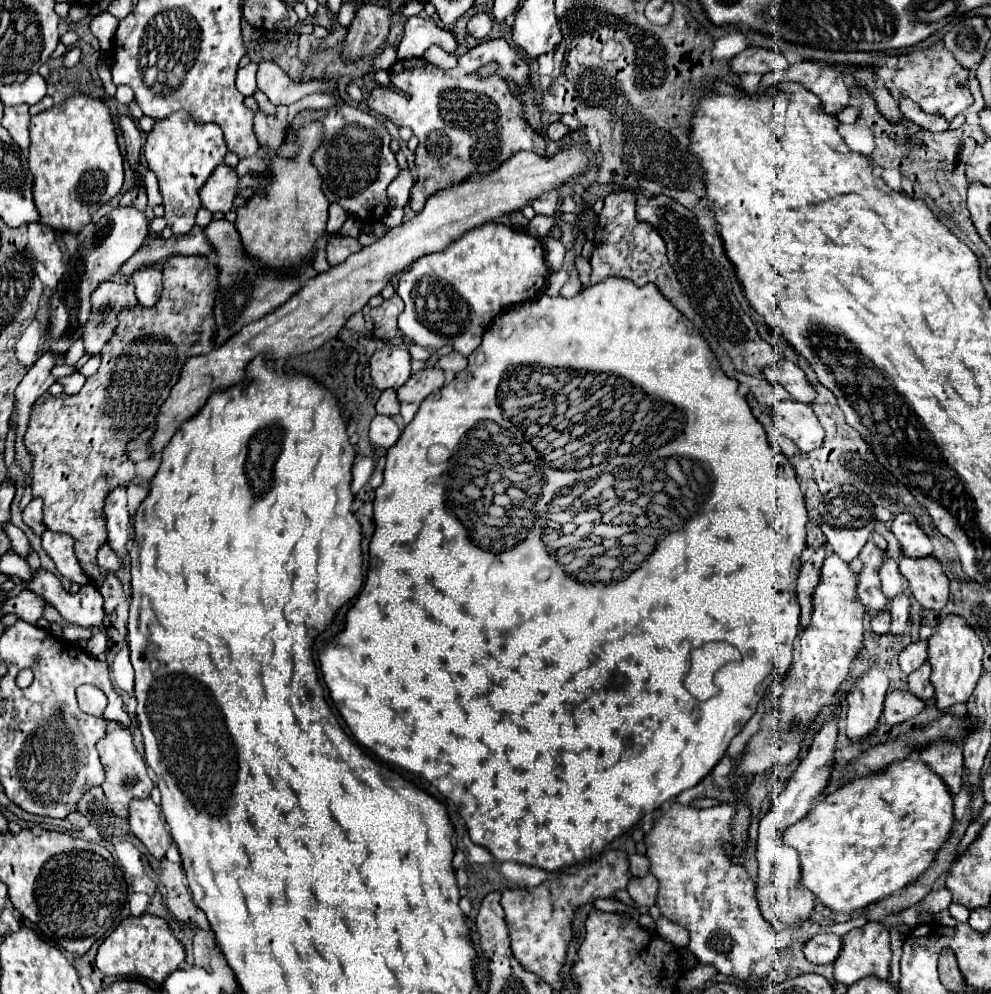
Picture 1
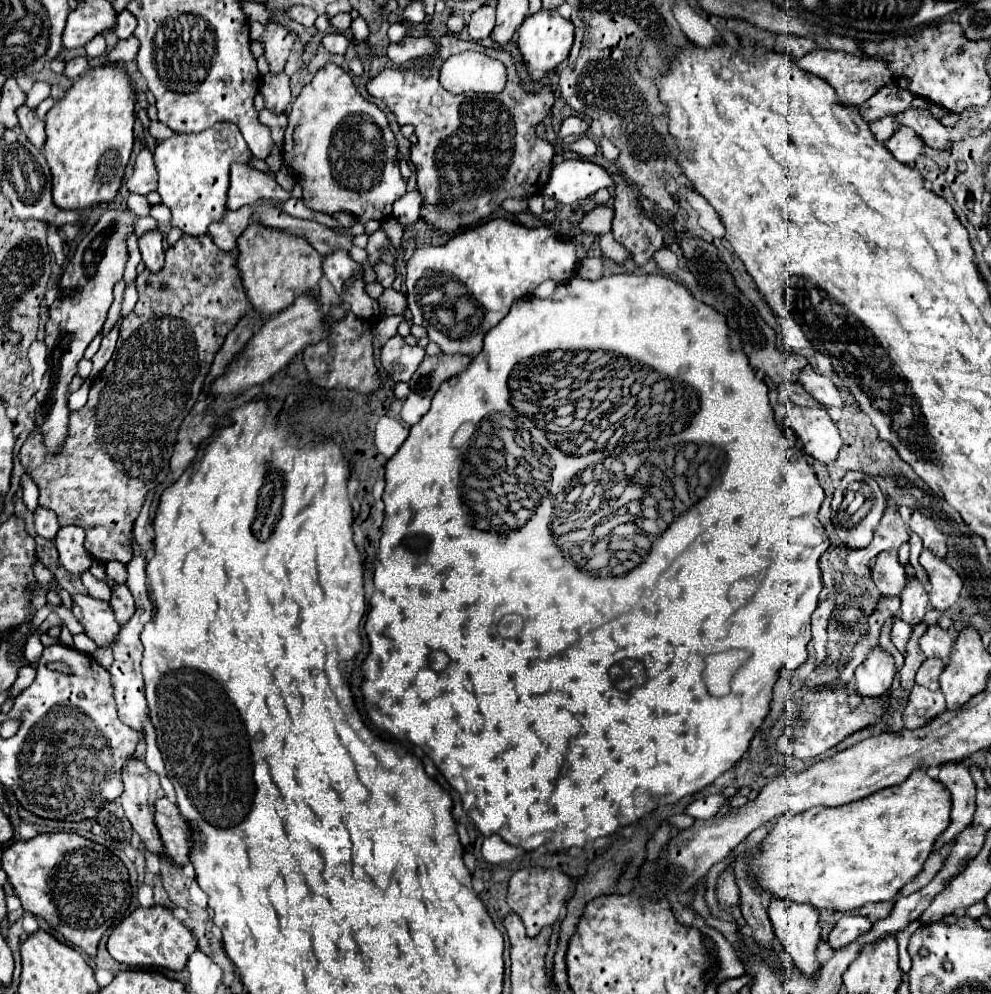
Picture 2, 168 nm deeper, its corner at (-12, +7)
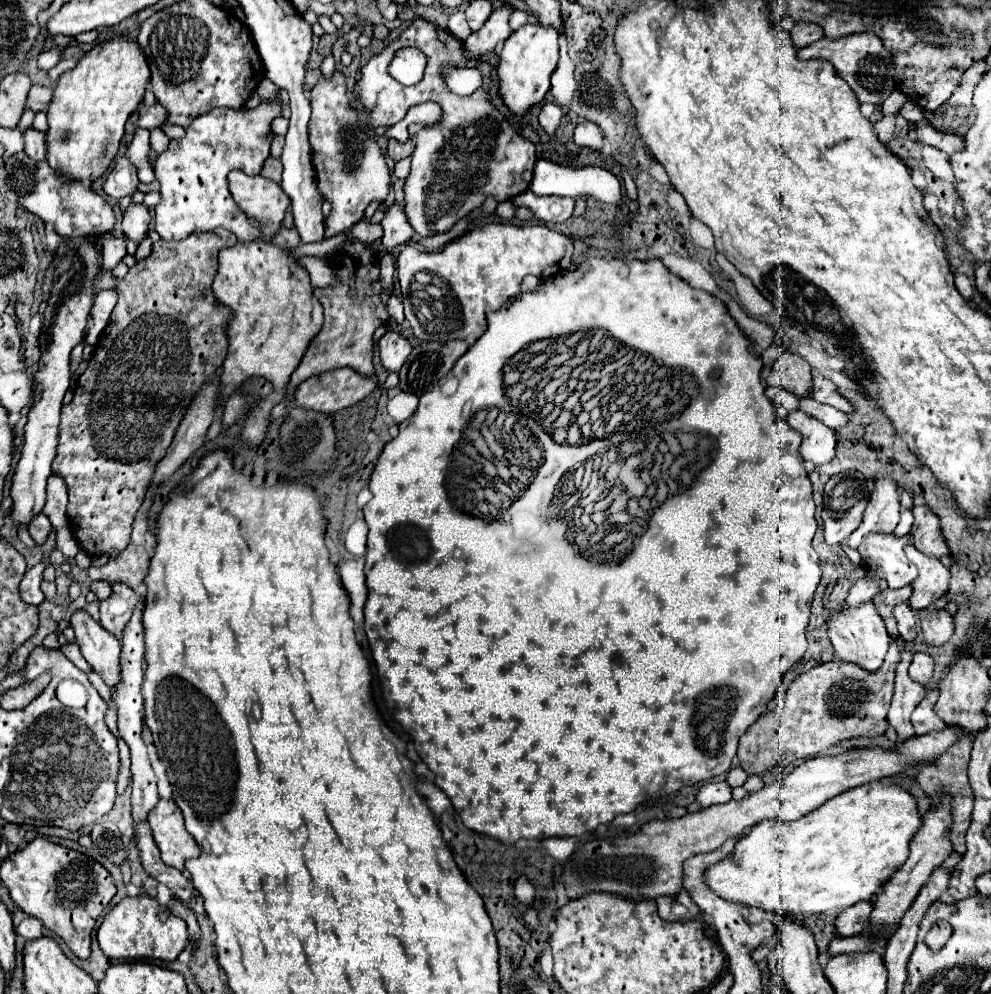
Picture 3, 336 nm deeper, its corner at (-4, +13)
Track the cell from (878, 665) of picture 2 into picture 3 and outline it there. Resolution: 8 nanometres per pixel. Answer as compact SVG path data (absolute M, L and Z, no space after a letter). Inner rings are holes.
M872 602L862 604L858 608L842 608L840 612L834 612L828 628L830 628L828 634L830 634L832 646L836 650L836 658L844 662L854 662L868 672L876 672L882 666L884 656L888 652L890 636Z

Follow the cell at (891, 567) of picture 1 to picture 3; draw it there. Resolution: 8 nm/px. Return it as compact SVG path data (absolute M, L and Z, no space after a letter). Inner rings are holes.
M908 602L896 604L896 608L894 608L894 618L896 618L896 622L898 622L900 636L902 636L906 642L912 642L912 640L918 636L918 628L916 628L916 616L914 616L914 610L910 608L910 604L908 604Z

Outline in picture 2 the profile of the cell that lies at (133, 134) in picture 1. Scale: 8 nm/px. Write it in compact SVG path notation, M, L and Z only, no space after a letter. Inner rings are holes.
M144 148L136 158L132 176L126 180L126 188L132 194L146 196L148 192L156 190L156 186L158 186L158 172L154 166L154 158L152 158L152 152Z

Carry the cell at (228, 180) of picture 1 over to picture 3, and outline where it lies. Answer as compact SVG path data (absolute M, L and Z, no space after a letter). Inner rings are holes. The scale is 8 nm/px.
M232 170L228 174L230 194L240 204L242 212L250 218L260 220L268 232L266 240L272 240L272 228L280 228L286 208L290 206L288 196L278 182L272 182L264 176L246 176L242 170Z

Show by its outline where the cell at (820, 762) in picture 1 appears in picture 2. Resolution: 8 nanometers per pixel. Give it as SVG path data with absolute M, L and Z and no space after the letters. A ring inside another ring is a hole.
M770 900L770 908L768 908L772 926L776 936L780 938L784 950L788 952L788 956L792 958L794 966L806 974L806 976L816 976L820 970L820 960L816 956L816 946L820 942L820 924L818 924L818 912L814 910L814 906L810 904L794 904L794 902L786 902L786 900Z

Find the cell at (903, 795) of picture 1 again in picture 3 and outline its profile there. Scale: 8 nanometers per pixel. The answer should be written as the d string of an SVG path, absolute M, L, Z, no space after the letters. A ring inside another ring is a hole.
M870 782L870 784L864 784L860 788L852 788L840 796L836 796L836 800L828 800L826 804L822 804L820 808L816 808L814 812L806 814L804 818L796 820L796 822L782 822L782 820L762 820L758 822L754 828L750 828L750 832L746 836L742 836L738 842L736 842L736 850L720 860L718 864L714 864L712 868L708 868L706 872L706 884L718 892L718 896L722 896L724 900L730 900L730 902L740 902L740 904L746 904L746 906L756 906L756 908L762 908L762 910L768 910L768 912L776 912L780 916L796 916L796 914L820 914L820 912L828 912L828 910L834 910L834 912L842 912L844 908L850 908L854 906L856 902L860 900L870 900L872 894L880 892L880 888L884 886L884 882L888 882L888 878L906 862L908 858L908 844L910 840L916 836L916 832L922 828L922 816L918 812L918 804L914 800L914 796L904 790L902 786L894 784L894 782Z

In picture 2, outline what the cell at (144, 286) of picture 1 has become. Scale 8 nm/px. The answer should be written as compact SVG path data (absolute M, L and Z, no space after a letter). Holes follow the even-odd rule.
M158 228L148 230L138 238L138 246L142 252L142 262L148 270L160 272L164 264L164 248L162 248L162 232Z

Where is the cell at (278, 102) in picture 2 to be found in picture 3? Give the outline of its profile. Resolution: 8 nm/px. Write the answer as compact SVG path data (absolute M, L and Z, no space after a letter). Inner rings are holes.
M262 100L254 110L216 108L198 116L180 140L170 140L168 148L154 160L154 176L160 182L160 202L154 208L156 232L162 240L184 240L190 232L208 232L226 228L238 236L238 242L260 238L250 218L238 208L228 190L228 172L244 170L258 174L270 156L270 122L280 116L280 100Z

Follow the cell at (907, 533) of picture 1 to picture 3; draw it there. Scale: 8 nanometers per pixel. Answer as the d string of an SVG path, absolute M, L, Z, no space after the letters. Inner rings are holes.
M912 506L914 524L910 530L910 542L926 556L942 558L948 554L944 536L940 532L940 522L934 512L926 506Z

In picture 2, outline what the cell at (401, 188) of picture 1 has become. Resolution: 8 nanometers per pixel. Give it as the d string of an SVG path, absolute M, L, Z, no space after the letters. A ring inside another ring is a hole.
M412 190L412 192L406 192L402 198L398 198L394 202L394 218L404 226L412 226L414 222L418 222L420 218L420 204L422 204L422 198L420 198L420 192L418 190Z

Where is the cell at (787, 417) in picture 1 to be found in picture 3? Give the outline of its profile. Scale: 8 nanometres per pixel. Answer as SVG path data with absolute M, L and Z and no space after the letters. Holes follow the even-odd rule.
M794 410L786 416L786 424L802 434L800 444L800 456L814 466L822 466L834 458L836 448L836 430L824 426L814 416L808 416L806 412Z

